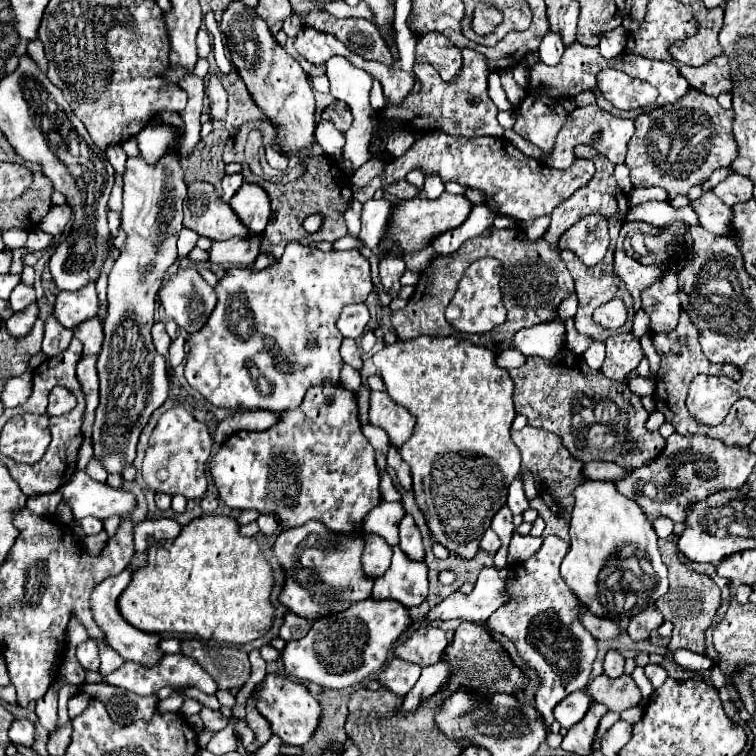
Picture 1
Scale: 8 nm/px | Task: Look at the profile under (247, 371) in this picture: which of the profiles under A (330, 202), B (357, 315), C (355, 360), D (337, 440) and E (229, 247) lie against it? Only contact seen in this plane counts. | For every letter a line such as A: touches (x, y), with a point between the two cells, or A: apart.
A: touches (290, 243)
B: touches (339, 316)
C: touches (340, 351)
D: touches (307, 392)
E: touches (239, 266)

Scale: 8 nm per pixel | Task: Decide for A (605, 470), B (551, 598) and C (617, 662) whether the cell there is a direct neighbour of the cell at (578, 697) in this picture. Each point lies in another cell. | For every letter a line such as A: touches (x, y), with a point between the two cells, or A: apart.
A: apart
B: touches (562, 699)
C: apart

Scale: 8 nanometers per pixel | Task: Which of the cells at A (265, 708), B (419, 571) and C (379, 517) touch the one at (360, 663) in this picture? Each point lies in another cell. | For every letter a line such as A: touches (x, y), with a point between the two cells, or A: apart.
A: touches (293, 678)
B: touches (392, 600)
C: apart

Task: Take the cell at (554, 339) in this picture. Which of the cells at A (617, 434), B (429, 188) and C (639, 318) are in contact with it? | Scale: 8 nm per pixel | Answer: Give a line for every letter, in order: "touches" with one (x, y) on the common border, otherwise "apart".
A: touches (539, 356)
B: apart
C: apart

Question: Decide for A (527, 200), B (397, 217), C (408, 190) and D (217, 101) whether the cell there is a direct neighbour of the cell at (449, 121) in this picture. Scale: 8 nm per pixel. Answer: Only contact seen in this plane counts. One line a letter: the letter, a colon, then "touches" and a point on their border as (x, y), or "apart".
A: touches (465, 137)
B: apart
C: apart
D: apart

